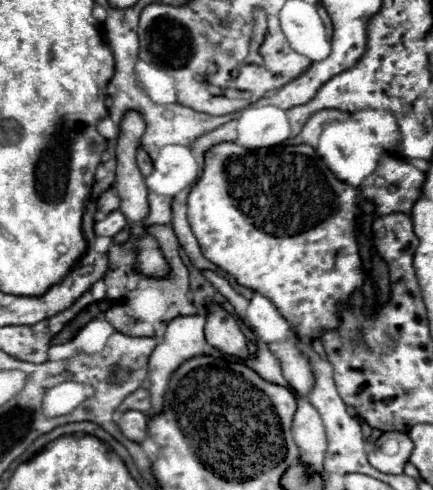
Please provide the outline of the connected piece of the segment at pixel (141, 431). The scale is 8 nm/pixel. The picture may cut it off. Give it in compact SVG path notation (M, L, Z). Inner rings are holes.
M124 412L120 422L118 422L118 428L120 432L128 438L128 440L134 440L134 442L142 442L146 436L148 436L148 428L146 428L146 416L142 412Z

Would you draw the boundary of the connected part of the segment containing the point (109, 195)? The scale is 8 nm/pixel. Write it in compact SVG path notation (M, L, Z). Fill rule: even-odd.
M110 188L110 190L106 190L100 198L98 198L98 210L100 212L114 212L114 210L118 210L120 208L120 196Z

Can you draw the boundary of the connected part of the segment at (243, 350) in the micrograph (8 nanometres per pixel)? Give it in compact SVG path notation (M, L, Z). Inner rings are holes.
M210 304L204 332L206 332L208 344L218 348L220 352L242 358L242 360L248 358L246 336L240 332L234 316L226 312L220 304Z

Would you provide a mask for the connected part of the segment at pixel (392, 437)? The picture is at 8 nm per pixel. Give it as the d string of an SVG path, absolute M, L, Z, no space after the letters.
M384 432L368 454L368 460L380 472L402 474L412 450L414 442L406 432Z

